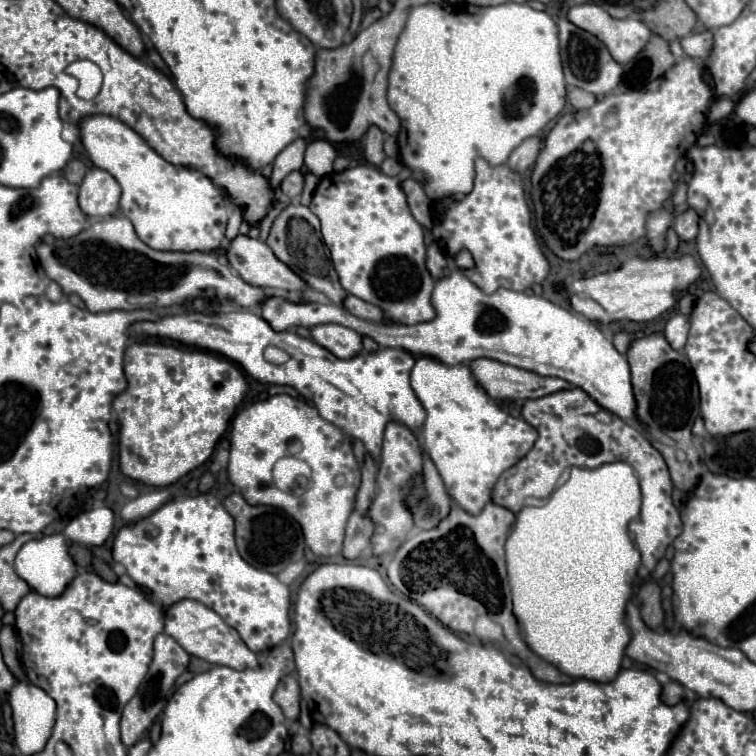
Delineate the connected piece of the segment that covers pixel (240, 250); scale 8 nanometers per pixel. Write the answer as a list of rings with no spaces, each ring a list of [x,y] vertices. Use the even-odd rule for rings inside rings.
[[[237,235],[227,245],[227,259],[249,285],[287,293],[303,293],[307,289],[307,283],[297,273],[291,273],[291,269],[287,269],[287,265],[259,239]]]

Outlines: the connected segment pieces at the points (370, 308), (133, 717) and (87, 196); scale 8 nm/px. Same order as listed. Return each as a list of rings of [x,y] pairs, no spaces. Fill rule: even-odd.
[[[347,297],[347,305],[343,305],[349,313],[353,313],[355,317],[361,317],[365,321],[375,321],[375,323],[381,323],[385,319],[385,313],[383,309],[379,309],[377,305],[371,305],[371,303],[365,303],[361,301],[359,297]]]
[[[159,633],[155,637],[155,655],[153,655],[153,661],[149,665],[149,671],[147,671],[143,683],[139,685],[135,697],[125,705],[123,715],[121,715],[121,739],[123,739],[125,747],[131,747],[135,741],[139,741],[139,737],[145,735],[145,731],[151,727],[155,717],[163,711],[177,677],[183,671],[187,671],[189,659],[191,659],[189,653],[173,637],[169,637],[165,633]]]
[[[91,167],[79,187],[79,207],[89,217],[109,217],[117,211],[121,187],[115,177],[99,167]]]

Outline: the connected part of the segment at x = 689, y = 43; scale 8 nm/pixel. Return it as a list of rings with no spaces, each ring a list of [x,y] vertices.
[[[711,31],[691,33],[691,35],[681,39],[681,47],[683,47],[685,55],[695,57],[695,59],[705,59],[707,53],[711,51],[711,45],[713,45],[713,33]]]

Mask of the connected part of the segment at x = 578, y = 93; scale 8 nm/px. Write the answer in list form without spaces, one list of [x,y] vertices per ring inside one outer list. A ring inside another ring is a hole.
[[[569,87],[567,91],[567,101],[573,105],[573,109],[589,109],[597,97],[593,93],[587,93],[583,89],[575,89],[575,87]]]

